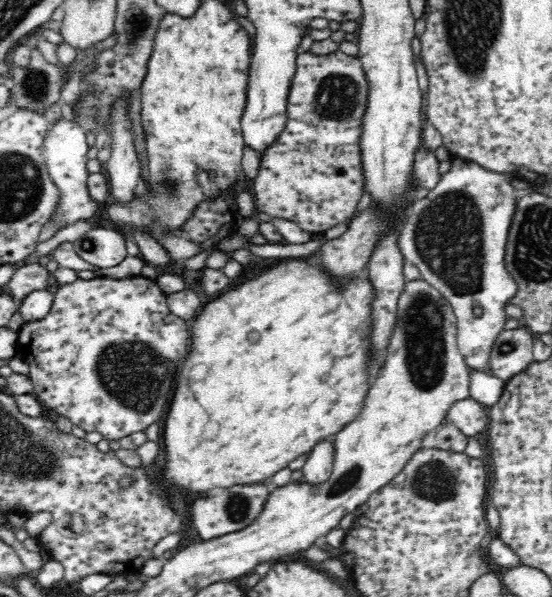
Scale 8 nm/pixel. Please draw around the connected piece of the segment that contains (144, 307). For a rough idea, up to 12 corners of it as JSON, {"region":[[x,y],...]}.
{"region":[[156,279],[60,286],[16,356],[121,440],[161,420],[191,336]]}

